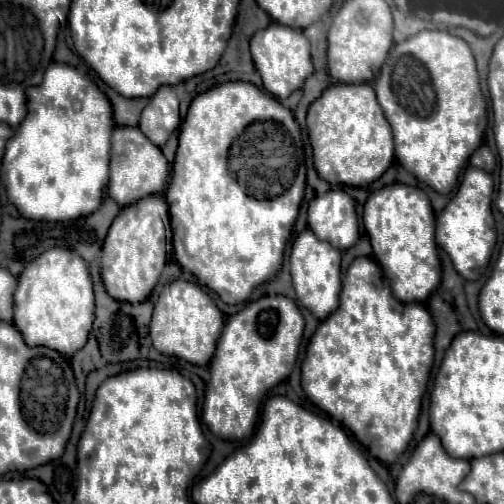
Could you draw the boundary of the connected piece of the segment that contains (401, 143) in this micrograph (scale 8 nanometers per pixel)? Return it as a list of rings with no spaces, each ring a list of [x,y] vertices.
[[[419,31],[391,47],[375,93],[393,129],[399,164],[437,193],[451,193],[487,127],[487,105],[469,45],[447,31]]]

